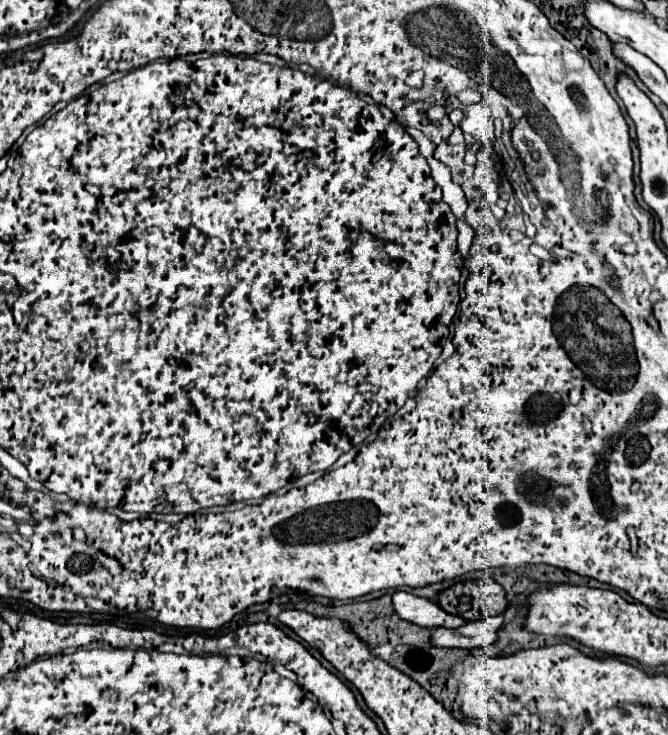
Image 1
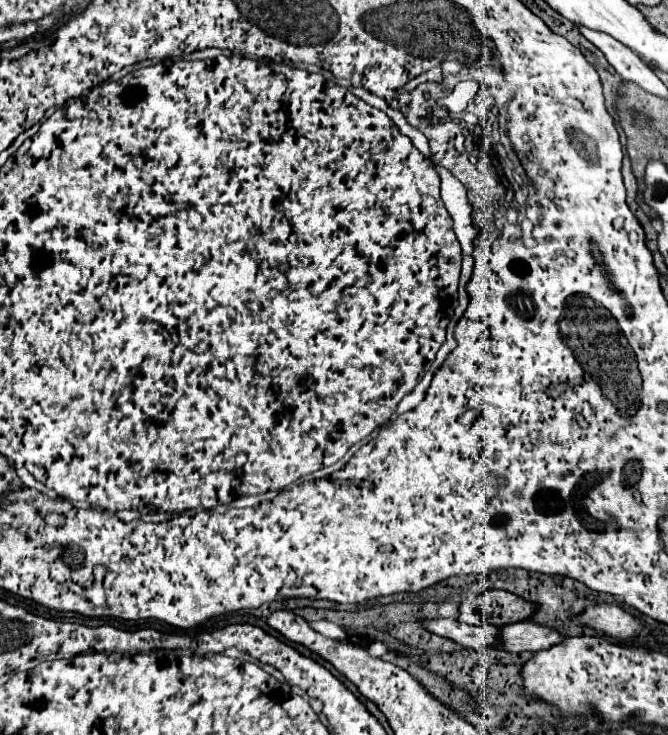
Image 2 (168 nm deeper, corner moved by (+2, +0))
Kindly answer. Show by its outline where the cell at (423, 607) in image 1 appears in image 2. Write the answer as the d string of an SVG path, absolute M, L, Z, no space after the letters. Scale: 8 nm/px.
M439 618L439 620L425 620L423 626L439 636L445 636L449 640L455 640L457 644L473 650L485 650L489 646L499 646L497 644L497 626L485 624L485 626L469 626L461 624L453 618Z

